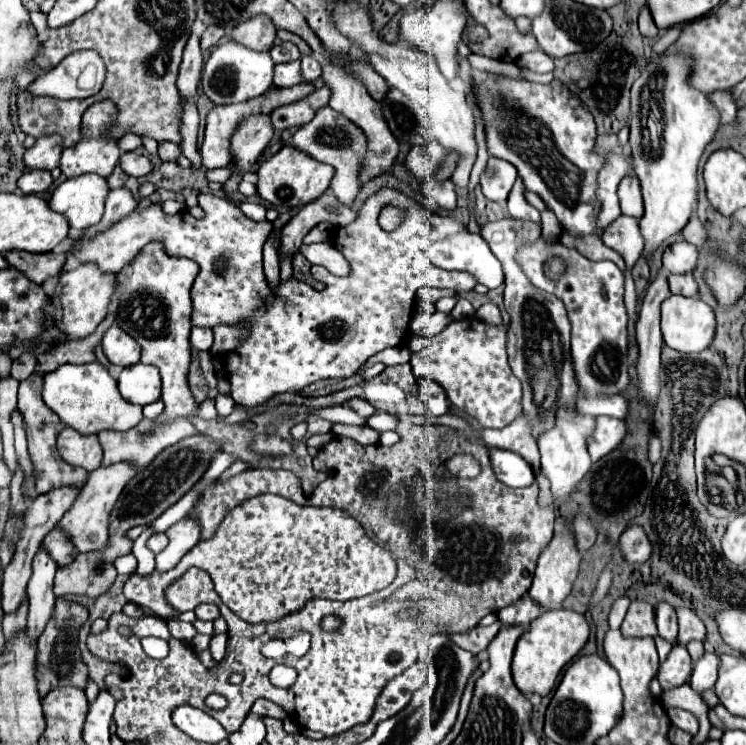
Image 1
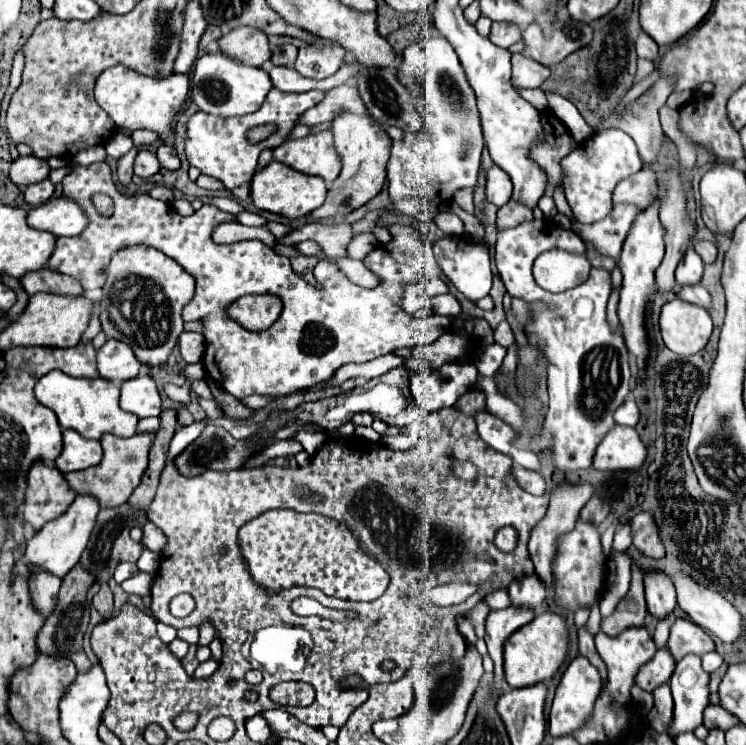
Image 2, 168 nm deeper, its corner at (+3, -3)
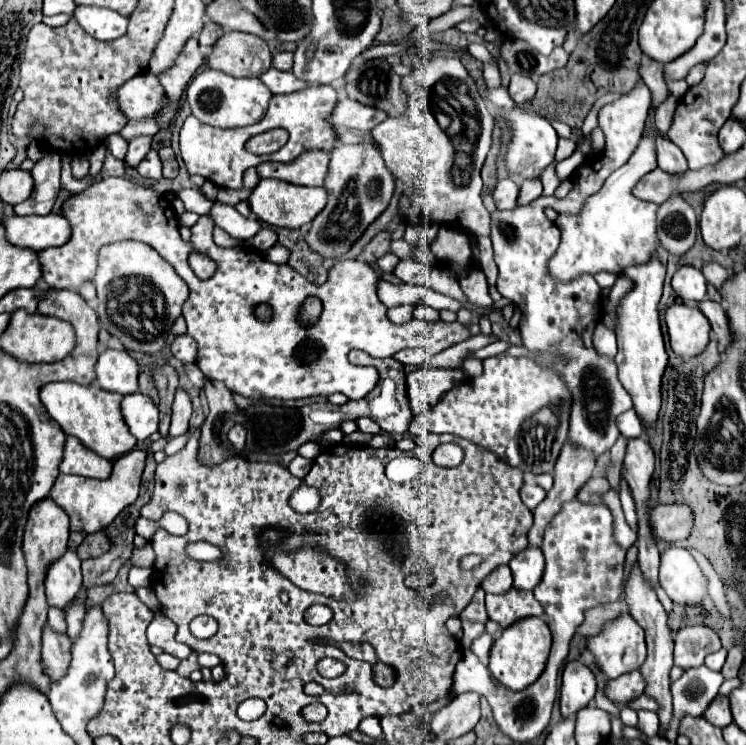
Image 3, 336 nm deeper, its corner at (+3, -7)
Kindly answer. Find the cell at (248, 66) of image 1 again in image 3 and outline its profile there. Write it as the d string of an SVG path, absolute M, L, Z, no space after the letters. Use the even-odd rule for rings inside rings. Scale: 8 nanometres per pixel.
M206 68L196 74L186 88L186 100L190 104L192 114L200 122L206 122L208 126L216 128L242 128L256 124L264 116L270 98L272 92L260 82L260 78L234 78L212 68Z

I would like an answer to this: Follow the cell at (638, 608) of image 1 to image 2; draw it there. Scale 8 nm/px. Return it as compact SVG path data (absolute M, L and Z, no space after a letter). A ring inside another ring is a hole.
M632 566L630 592L618 604L616 612L610 618L602 618L602 630L608 636L618 636L626 628L640 628L640 626L644 626L646 616L648 616L648 610L646 610L646 600L644 600L642 572L640 572L640 568Z

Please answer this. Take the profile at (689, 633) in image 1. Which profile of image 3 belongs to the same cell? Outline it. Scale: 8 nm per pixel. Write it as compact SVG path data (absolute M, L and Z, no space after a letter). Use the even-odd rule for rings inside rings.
M686 626L674 634L674 664L680 668L702 666L704 658L720 650L718 634L708 626Z

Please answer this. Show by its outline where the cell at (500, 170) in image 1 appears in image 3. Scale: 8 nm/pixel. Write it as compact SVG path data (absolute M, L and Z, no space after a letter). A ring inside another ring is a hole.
M504 178L504 180L498 180L496 184L496 190L494 190L494 202L496 202L496 208L500 210L512 210L518 206L518 184L512 182L510 178Z

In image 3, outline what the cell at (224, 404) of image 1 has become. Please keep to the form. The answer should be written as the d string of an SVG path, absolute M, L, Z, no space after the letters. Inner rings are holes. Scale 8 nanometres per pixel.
M190 363L184 365L184 370L193 383L193 385L199 389L202 389L205 383L205 376L202 374L201 370L198 368L196 363Z

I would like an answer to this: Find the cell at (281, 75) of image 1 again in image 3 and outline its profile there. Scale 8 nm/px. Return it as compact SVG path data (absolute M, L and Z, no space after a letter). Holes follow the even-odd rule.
M270 68L268 72L264 72L260 76L260 80L268 86L268 90L272 94L286 94L286 92L294 92L294 90L308 86L306 82L298 80L292 72L282 72L282 70L276 70L276 68Z

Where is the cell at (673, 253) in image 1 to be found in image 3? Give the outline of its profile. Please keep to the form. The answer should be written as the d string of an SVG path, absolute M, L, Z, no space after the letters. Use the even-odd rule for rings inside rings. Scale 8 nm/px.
M692 266L678 268L672 278L672 288L684 302L700 302L706 298L706 278Z

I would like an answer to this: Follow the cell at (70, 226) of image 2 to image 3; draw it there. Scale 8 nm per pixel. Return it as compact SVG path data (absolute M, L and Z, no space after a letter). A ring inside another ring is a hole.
M62 214L48 216L10 216L4 224L4 236L10 244L34 252L66 244L72 234L70 222Z

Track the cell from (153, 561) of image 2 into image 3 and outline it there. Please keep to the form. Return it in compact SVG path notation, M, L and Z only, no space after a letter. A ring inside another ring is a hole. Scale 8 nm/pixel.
M134 566L130 570L130 574L128 574L128 582L130 582L130 586L134 590L142 588L142 586L148 586L150 584L150 574L152 574L150 568L138 568L138 566Z

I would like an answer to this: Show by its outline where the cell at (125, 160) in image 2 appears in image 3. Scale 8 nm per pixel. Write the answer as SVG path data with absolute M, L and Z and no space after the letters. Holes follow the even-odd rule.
M136 136L136 138L132 138L130 146L128 146L128 154L126 154L126 164L136 168L142 162L142 158L148 154L150 142L152 142L152 136Z

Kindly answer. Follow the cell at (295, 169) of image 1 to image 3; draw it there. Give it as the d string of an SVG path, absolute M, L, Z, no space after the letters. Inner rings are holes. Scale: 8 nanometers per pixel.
M260 180L248 198L250 210L258 216L258 220L264 220L270 226L278 226L278 228L300 228L310 224L316 218L316 214L322 212L326 202L328 200L324 188L296 186L280 180Z

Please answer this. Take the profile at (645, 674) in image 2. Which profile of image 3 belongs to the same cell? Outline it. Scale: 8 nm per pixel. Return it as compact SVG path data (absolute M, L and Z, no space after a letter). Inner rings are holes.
M638 670L630 672L630 674L622 674L614 680L608 680L604 686L604 696L610 702L614 702L616 706L638 698L642 692L644 692L644 680Z

